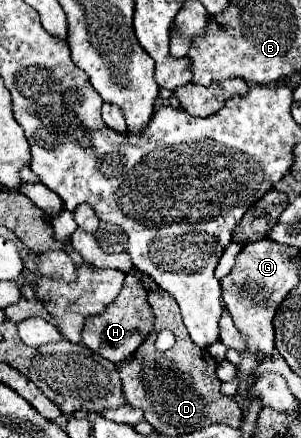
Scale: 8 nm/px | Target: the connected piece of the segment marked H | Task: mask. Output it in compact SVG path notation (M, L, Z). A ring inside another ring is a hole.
M127 273L123 289L119 291L119 297L107 307L103 315L91 317L85 327L83 327L83 343L93 351L99 353L101 357L113 361L113 363L123 363L135 349L149 337L153 325L155 325L155 315L151 313L151 305L147 305L147 289L143 289L141 283L141 273Z

